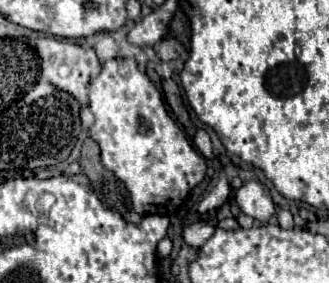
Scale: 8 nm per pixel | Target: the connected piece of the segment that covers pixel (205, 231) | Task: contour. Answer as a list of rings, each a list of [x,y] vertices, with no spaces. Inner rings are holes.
[[[192,224],[192,226],[188,226],[188,228],[184,230],[184,240],[186,240],[186,244],[190,244],[192,248],[200,250],[200,246],[212,236],[212,232],[214,232],[214,228],[210,228],[210,226]]]

